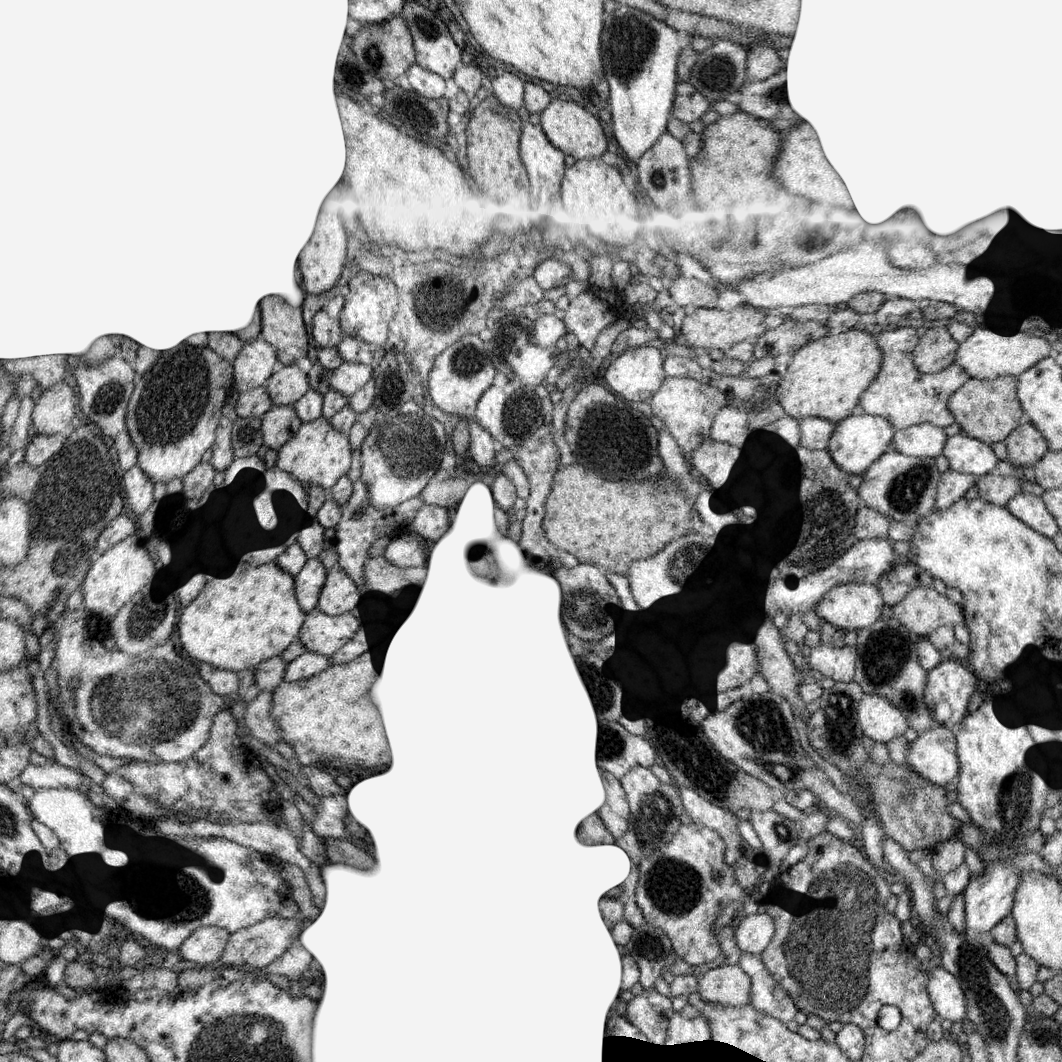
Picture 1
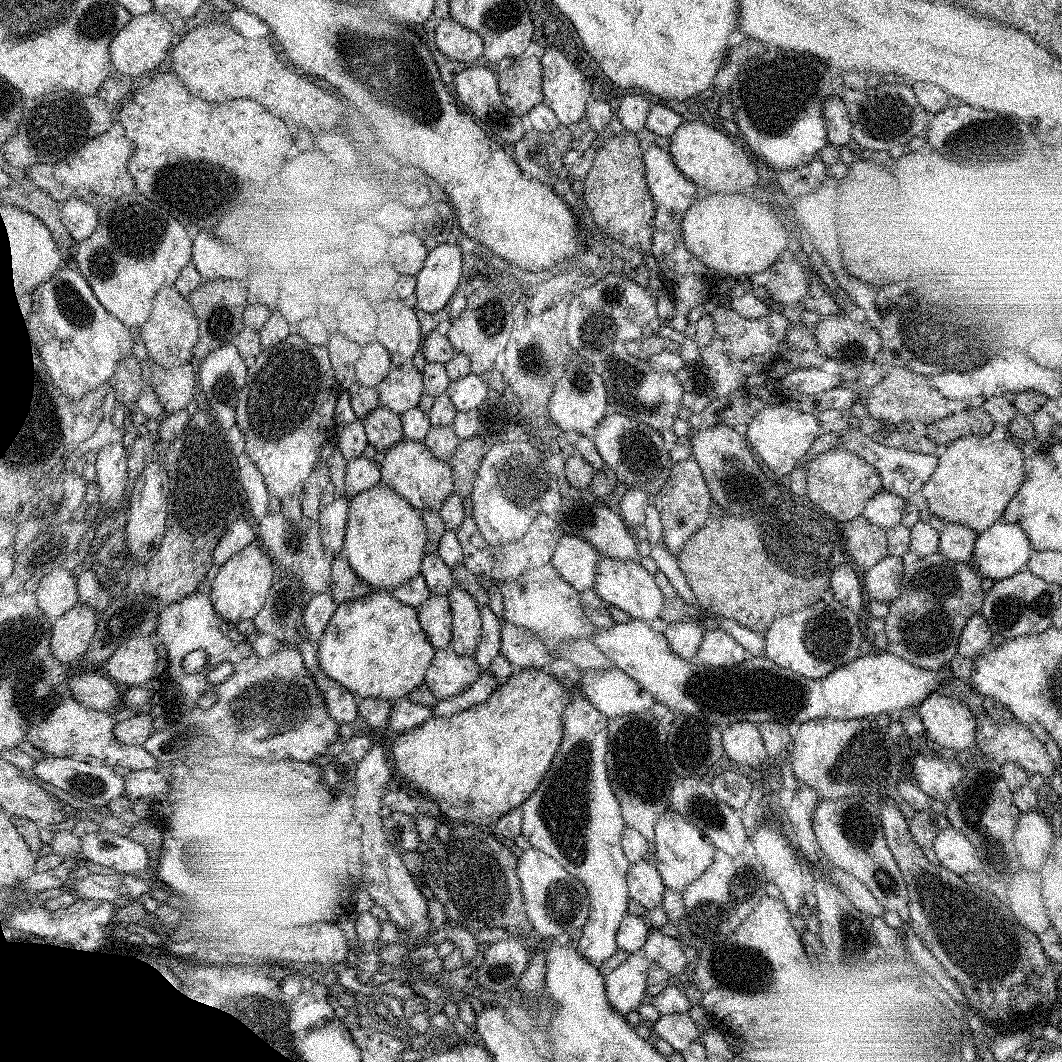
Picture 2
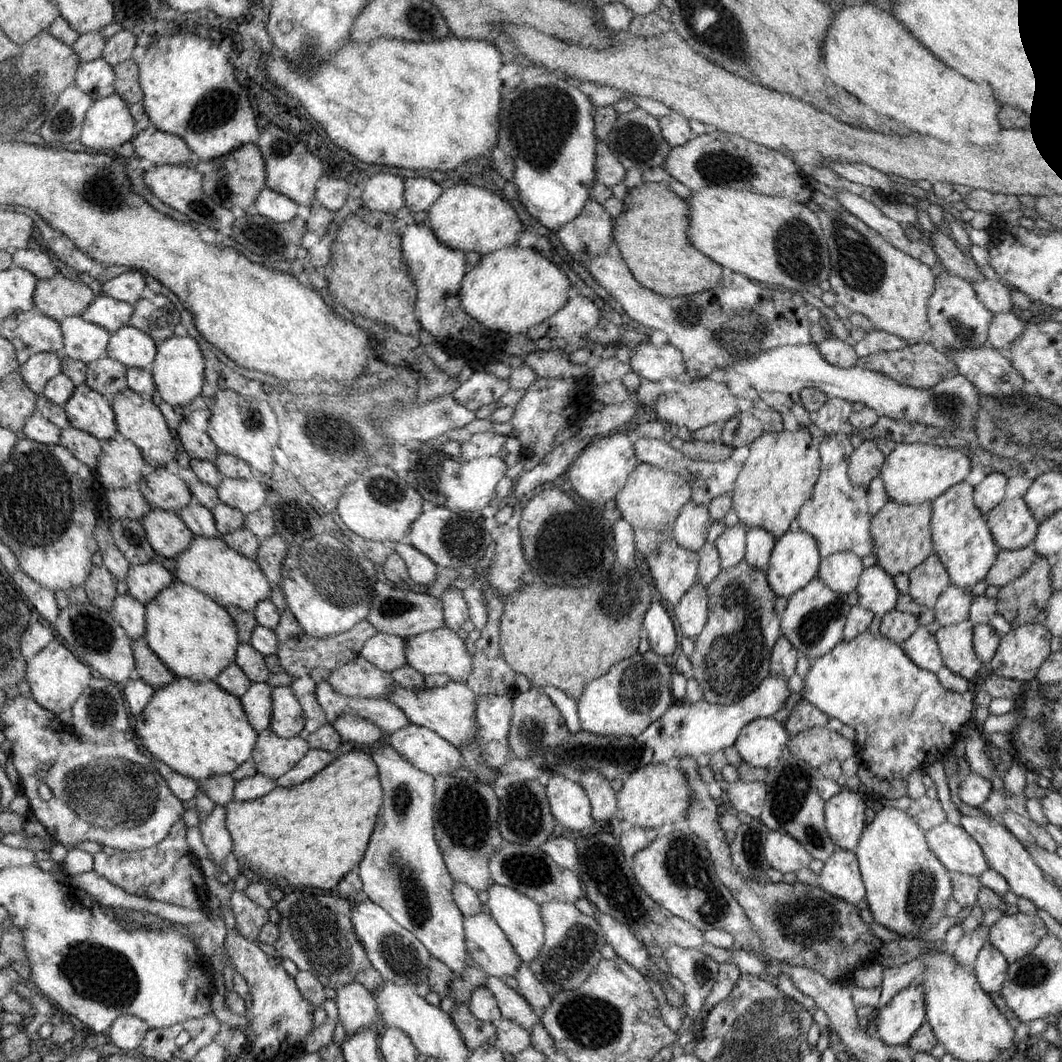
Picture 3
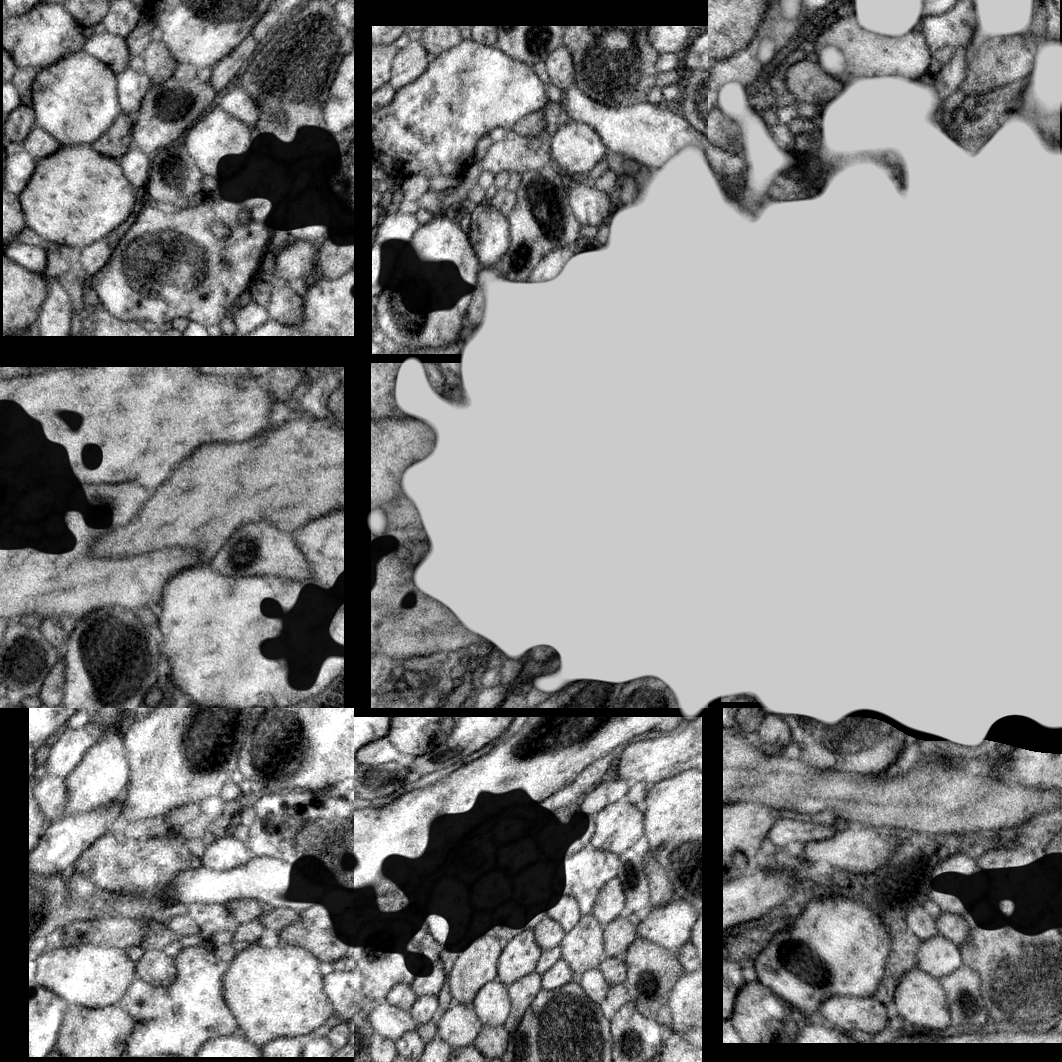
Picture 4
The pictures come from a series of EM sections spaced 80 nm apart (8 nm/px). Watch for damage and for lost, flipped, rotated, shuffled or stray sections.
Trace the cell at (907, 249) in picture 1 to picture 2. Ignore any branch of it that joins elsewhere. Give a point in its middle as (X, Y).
(1048, 353)

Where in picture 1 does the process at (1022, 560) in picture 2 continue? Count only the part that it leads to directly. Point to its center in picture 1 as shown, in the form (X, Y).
(857, 441)

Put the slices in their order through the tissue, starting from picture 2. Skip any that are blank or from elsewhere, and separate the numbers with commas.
2, 4, 3, 1

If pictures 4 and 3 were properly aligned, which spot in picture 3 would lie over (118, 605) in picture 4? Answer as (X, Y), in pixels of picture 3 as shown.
(543, 78)

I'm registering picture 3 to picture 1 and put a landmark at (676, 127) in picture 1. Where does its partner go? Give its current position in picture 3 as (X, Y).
(599, 194)

